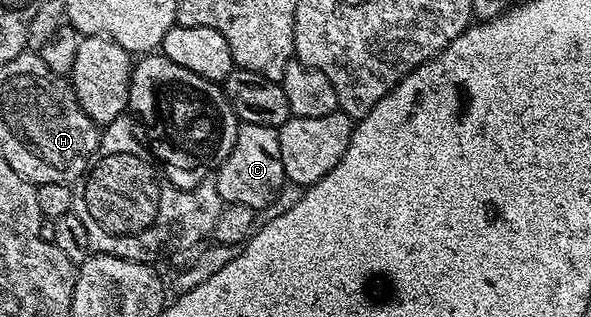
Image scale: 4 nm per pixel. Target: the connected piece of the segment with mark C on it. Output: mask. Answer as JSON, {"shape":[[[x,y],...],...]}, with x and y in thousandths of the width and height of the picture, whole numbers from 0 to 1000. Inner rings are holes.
{"shape":[[[435,388],[406,391],[394,476],[387,476],[367,536],[364,587],[377,637],[386,647],[413,647],[428,662],[447,659],[450,647],[462,640],[462,628],[482,584],[470,420],[470,407]]]}

